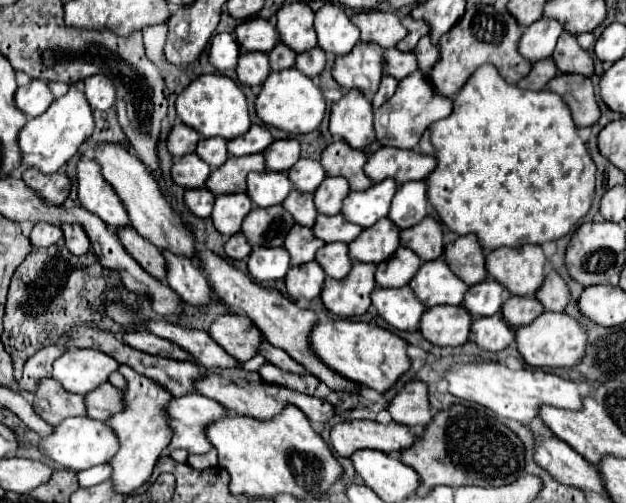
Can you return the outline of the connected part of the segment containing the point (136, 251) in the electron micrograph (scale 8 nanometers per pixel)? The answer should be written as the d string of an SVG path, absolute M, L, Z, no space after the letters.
M119 227L119 229L117 229L117 237L119 237L121 245L125 247L125 251L127 251L149 275L153 275L155 279L163 281L163 271L165 271L163 259L161 259L161 255L159 255L159 249L157 249L151 241L143 239L133 227Z

